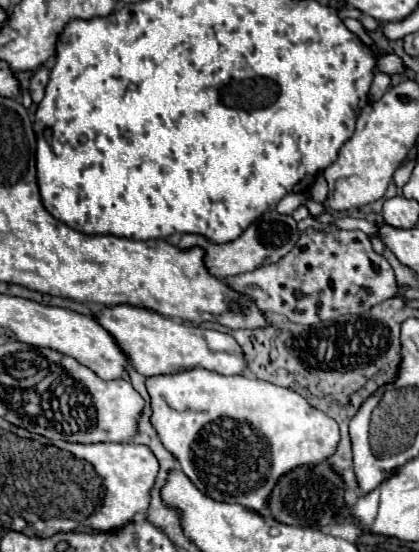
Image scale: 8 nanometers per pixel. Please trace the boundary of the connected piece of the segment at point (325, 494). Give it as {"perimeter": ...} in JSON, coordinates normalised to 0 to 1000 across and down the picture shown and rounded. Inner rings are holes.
{"perimeter":[[[768,835],[759,842],[716,842],[678,857],[659,871],[649,893],[635,904],[635,918],[644,933],[668,947],[711,955],[773,955],[807,944],[811,926],[826,915],[821,889],[826,889],[821,868],[788,846],[783,835]]]}

